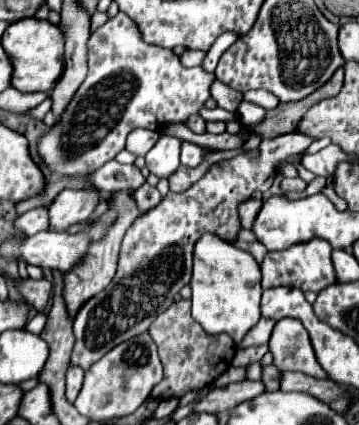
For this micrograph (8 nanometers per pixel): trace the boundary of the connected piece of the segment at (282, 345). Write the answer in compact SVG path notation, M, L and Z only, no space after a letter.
M280 319L270 337L274 365L280 371L300 371L316 379L326 379L326 371L316 361L310 337L304 325L296 319Z

